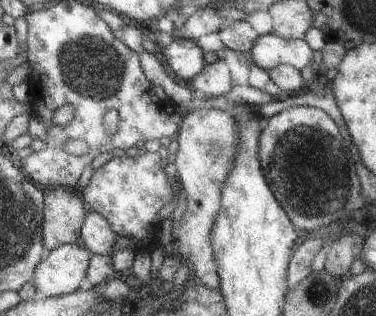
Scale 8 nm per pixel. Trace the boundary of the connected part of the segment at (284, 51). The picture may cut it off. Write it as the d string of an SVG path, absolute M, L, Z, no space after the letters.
M272 32L258 36L250 50L253 59L252 63L265 70L271 70L273 67L280 64L291 65L296 69L301 70L303 67L306 67L306 65L312 63L313 49L305 42L305 40L286 39L277 36Z

